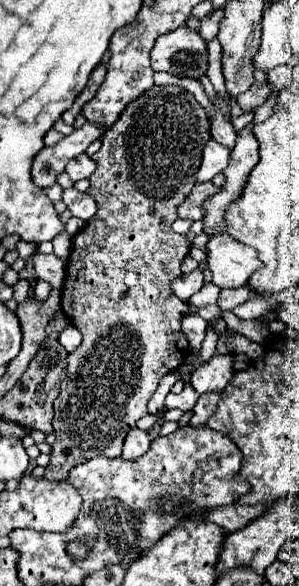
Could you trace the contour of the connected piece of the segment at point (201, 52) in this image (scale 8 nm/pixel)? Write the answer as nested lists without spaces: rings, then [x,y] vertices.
[[[185,25],[161,35],[151,49],[151,69],[199,79],[207,71],[207,45],[203,37]]]

